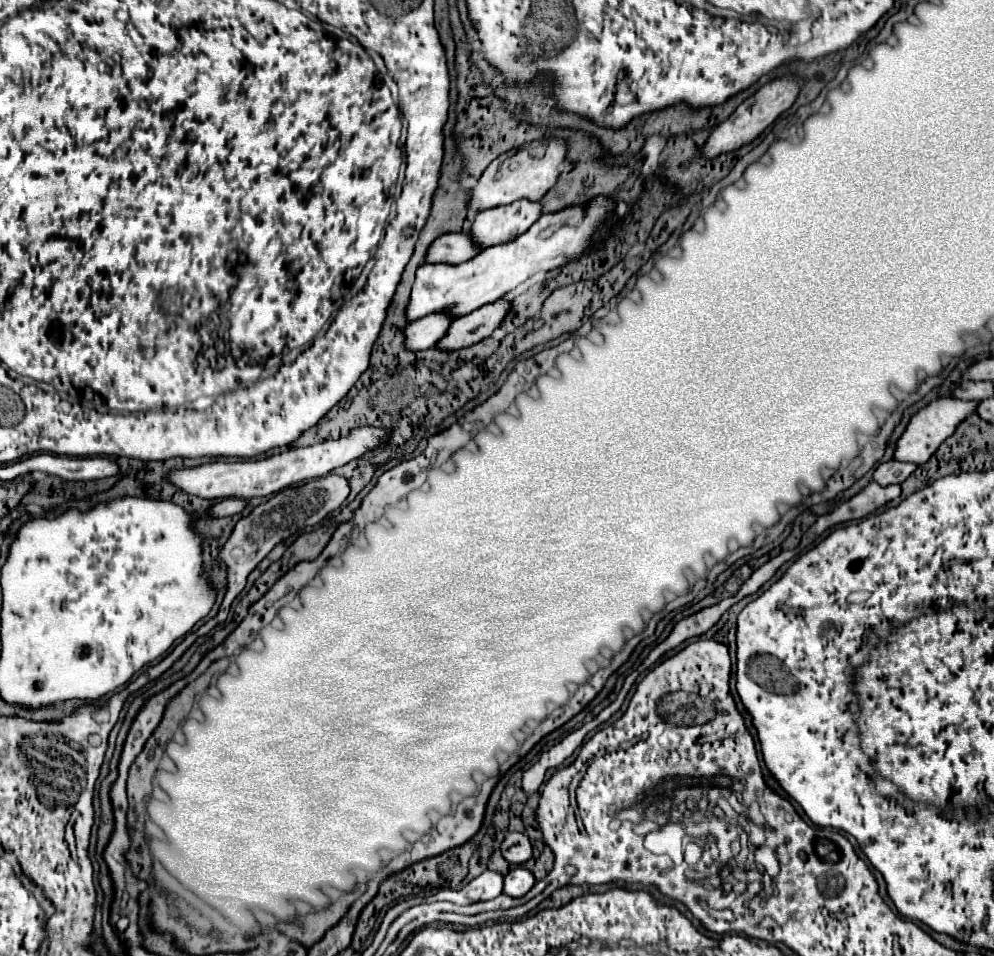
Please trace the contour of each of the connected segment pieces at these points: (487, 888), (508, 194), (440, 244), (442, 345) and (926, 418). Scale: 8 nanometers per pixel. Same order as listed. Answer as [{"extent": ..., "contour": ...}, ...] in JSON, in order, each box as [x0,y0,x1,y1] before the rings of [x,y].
[{"extent":[432,871,502,905],"contour":[[[484,871],[460,891],[444,889],[432,897],[432,901],[452,901],[456,905],[468,905],[476,901],[490,901],[502,893],[502,875],[496,871]]]},{"extent":[468,141,566,211],"contour":[[[534,141],[530,145],[524,145],[520,149],[510,149],[496,157],[486,171],[480,175],[478,183],[468,191],[468,207],[474,211],[492,209],[498,205],[508,205],[520,199],[538,201],[546,189],[550,189],[558,179],[558,165],[566,157],[566,145],[564,141]]]},{"extent":[426,233,480,263],"contour":[[[446,233],[434,239],[426,251],[426,263],[462,263],[478,255],[480,249],[466,233]]]},{"extent":[434,301,510,351],"contour":[[[496,301],[452,321],[446,335],[434,345],[438,351],[458,351],[488,337],[510,309],[508,301]]]},{"extent":[894,399,978,465],"contour":[[[936,399],[936,401],[928,403],[926,407],[922,407],[918,413],[914,413],[910,417],[906,431],[896,441],[894,459],[914,463],[914,465],[926,463],[930,459],[930,453],[934,453],[938,449],[938,445],[954,433],[956,425],[960,421],[964,421],[970,413],[974,413],[976,405],[978,405],[976,401],[960,401],[960,399]]]}]

